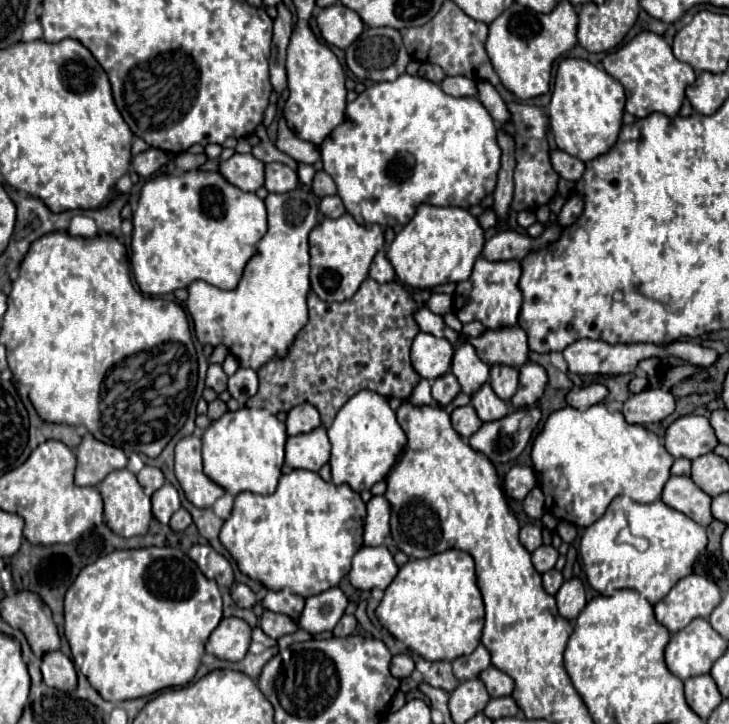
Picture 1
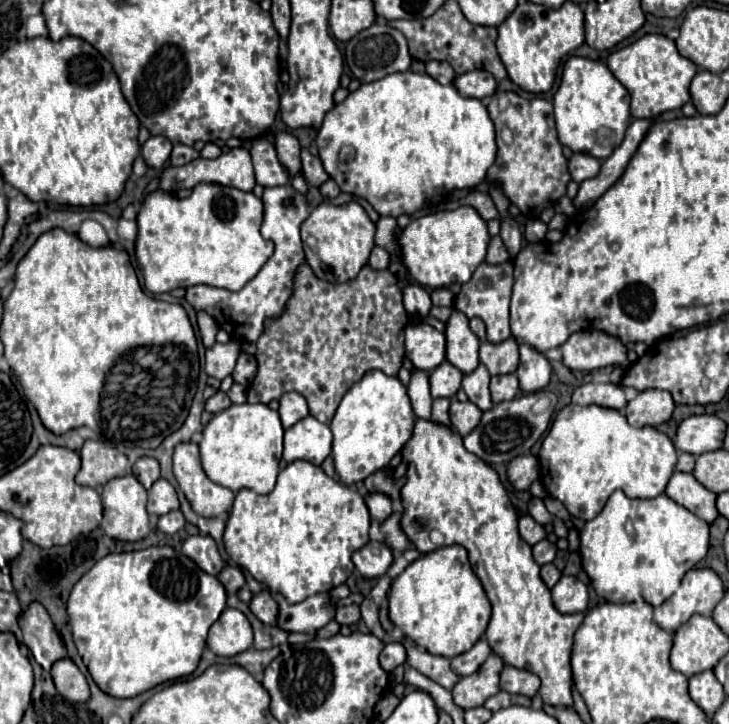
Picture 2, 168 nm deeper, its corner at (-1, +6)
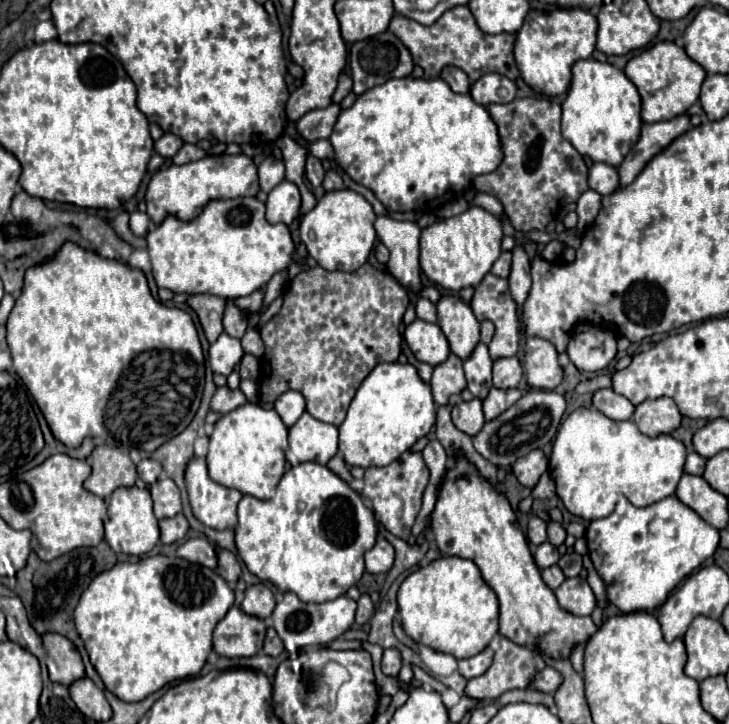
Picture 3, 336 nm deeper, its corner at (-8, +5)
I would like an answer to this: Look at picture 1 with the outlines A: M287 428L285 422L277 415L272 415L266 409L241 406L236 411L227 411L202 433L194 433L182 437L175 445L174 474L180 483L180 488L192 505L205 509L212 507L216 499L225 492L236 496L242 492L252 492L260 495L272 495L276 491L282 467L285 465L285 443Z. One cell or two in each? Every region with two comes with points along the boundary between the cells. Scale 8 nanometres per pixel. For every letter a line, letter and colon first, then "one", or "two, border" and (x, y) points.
A: two, border (200, 434), (202, 470), (225, 491)

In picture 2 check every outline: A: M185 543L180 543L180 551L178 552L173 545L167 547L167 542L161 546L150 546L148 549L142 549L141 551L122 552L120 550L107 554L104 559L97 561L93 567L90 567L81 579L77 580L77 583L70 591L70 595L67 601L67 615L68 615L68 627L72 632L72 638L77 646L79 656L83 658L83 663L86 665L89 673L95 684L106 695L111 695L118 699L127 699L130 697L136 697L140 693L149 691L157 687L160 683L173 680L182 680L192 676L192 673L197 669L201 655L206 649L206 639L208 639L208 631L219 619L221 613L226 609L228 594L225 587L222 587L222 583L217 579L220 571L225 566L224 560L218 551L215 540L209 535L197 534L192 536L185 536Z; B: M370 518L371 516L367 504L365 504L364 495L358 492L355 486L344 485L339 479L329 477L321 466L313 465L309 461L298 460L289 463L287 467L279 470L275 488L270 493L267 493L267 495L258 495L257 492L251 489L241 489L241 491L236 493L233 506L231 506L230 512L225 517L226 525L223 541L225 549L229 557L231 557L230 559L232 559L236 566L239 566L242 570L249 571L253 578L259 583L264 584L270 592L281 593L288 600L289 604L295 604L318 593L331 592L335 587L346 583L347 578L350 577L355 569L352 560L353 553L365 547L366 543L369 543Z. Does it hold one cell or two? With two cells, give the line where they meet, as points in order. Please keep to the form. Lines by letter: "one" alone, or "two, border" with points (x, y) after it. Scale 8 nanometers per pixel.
A: two, border (179, 551), (188, 556), (203, 570), (216, 576)
B: one

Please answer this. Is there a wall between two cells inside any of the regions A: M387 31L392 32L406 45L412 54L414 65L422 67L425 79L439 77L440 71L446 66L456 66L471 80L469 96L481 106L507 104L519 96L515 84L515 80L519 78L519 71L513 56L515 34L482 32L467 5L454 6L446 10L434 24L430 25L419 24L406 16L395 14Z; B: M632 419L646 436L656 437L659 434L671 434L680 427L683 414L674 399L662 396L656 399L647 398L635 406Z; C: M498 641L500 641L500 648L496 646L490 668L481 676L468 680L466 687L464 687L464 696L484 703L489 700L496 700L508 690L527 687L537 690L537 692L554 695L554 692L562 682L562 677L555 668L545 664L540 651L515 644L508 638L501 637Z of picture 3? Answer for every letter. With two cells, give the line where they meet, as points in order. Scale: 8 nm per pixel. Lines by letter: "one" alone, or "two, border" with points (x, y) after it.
A: two, border (471, 81), (489, 72), (506, 75), (514, 81)
B: one
C: two, border (547, 665), (529, 680), (529, 686)

